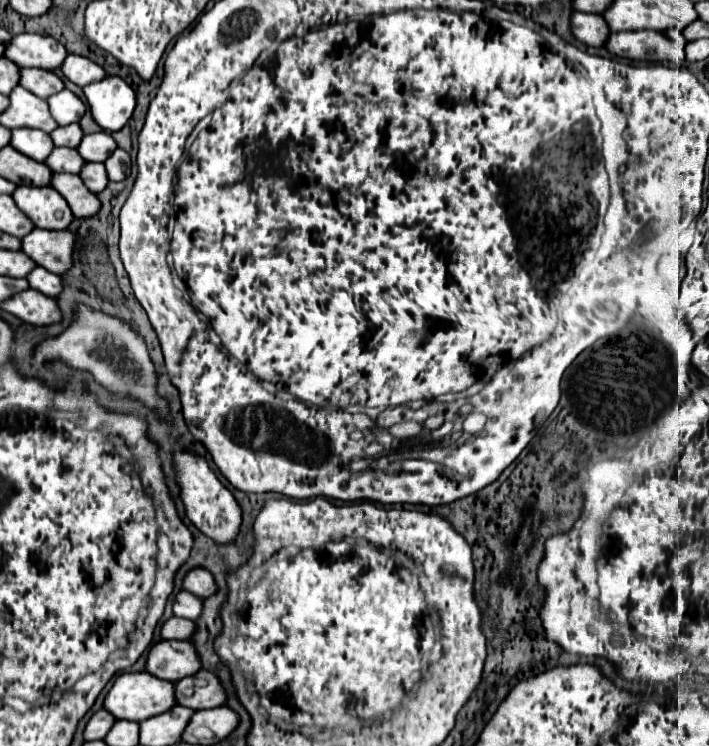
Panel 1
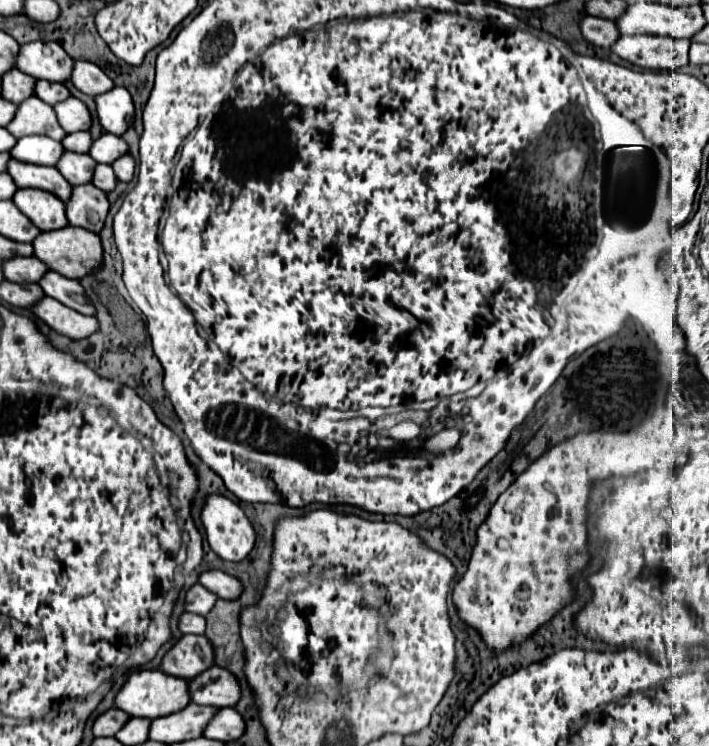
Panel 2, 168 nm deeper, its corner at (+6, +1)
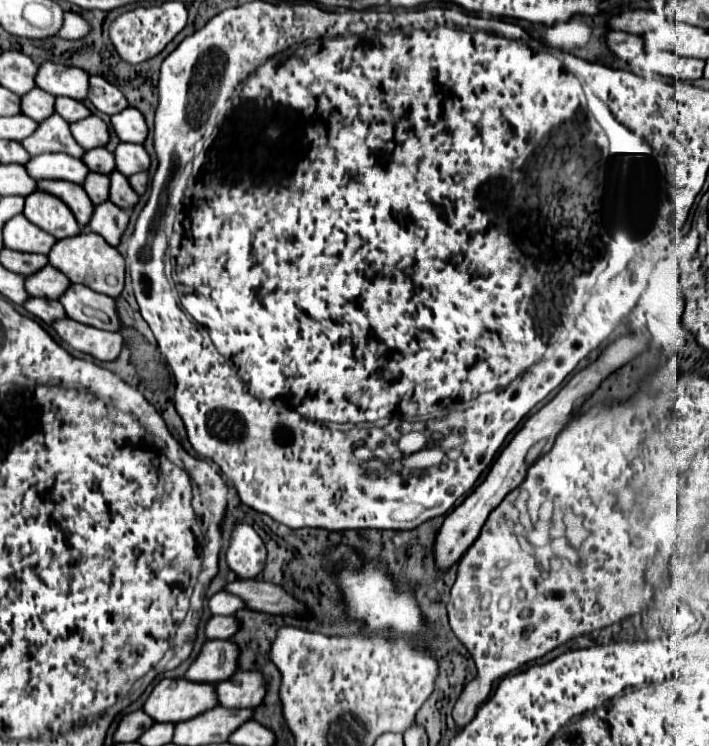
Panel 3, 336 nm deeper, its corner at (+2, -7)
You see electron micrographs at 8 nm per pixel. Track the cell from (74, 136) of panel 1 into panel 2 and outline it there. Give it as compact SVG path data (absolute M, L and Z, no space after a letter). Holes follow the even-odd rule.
M82 131L82 133L72 133L72 135L66 135L64 141L62 141L64 149L66 151L74 151L74 153L88 153L90 147L92 147L92 135L88 131Z

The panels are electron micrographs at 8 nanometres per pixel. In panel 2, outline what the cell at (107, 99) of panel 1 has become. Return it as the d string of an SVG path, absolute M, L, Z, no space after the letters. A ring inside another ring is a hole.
M114 87L112 91L98 95L96 107L100 123L108 133L124 135L134 121L134 103L124 87Z

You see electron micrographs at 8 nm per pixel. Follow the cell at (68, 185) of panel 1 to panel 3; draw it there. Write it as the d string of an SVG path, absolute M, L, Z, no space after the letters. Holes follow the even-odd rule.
M104 201L100 205L94 205L94 213L86 227L92 233L100 233L108 245L116 247L126 225L128 225L128 213L116 207L112 201Z

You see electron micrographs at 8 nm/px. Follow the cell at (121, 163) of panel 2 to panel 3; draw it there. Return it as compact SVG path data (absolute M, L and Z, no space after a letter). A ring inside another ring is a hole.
M140 171L140 173L134 173L132 177L128 177L128 181L130 181L132 189L134 189L138 195L142 195L142 193L146 191L146 181L148 181L148 175L146 175L146 171Z

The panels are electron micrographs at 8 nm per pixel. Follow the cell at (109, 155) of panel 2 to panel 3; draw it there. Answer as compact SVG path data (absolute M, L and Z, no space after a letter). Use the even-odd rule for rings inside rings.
M118 143L114 151L114 161L116 161L116 169L126 177L138 171L146 171L150 165L150 157L144 151L144 147L134 143Z

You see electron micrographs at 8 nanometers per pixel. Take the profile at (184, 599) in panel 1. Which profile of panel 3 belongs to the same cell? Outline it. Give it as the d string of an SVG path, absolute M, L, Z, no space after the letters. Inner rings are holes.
M220 591L208 599L208 609L212 615L232 615L238 609L244 609L244 603L236 595Z

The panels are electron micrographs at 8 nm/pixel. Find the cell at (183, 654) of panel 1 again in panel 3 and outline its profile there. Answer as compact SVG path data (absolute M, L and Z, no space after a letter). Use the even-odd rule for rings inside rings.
M206 641L200 655L192 661L186 671L186 679L194 683L216 683L228 679L236 671L238 647L232 641Z

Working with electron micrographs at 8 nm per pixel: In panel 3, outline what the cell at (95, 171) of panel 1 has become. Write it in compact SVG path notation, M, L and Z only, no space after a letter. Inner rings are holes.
M120 171L110 173L110 201L122 209L134 207L138 203L138 195L132 191L128 179Z

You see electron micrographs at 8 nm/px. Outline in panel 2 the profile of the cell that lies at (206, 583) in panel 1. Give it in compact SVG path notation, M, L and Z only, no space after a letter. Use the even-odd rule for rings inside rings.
M206 571L200 575L200 583L222 599L236 599L244 591L242 581L224 571Z

